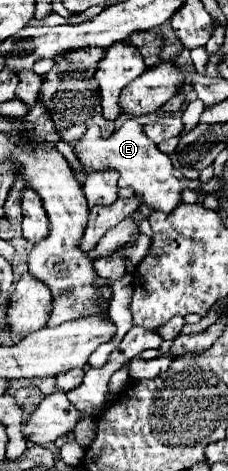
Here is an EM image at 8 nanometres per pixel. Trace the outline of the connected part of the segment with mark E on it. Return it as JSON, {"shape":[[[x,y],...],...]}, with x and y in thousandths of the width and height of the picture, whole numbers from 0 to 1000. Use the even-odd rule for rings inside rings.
{"shape":[[[561,253],[526,274],[509,274],[482,291],[447,291],[430,270],[395,270],[360,295],[342,299],[342,308],[325,308],[325,325],[351,342],[360,367],[421,367],[421,363],[465,363],[465,359],[500,359],[526,367],[526,397],[579,397],[596,406],[596,414],[614,414],[632,423],[632,431],[667,435],[693,448],[746,452],[772,444],[772,435],[798,431],[789,423],[789,406],[798,397],[825,401],[868,401],[877,384],[851,380],[807,380],[798,363],[781,355],[754,350],[746,333],[728,325],[711,325],[623,278],[623,265],[588,253]]]}

